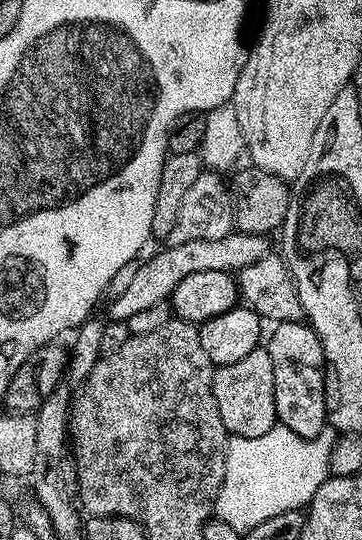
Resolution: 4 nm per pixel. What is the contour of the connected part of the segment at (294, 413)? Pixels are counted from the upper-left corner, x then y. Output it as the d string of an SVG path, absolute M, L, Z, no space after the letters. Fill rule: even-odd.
M305 321L301 322L279 322L273 327L274 330L269 331L268 337L264 342L264 349L268 352L268 360L272 368L272 384L274 385L274 417L284 428L290 428L292 432L302 438L314 438L317 434L328 425L326 421L326 357L322 351L320 340L316 336L316 332Z

